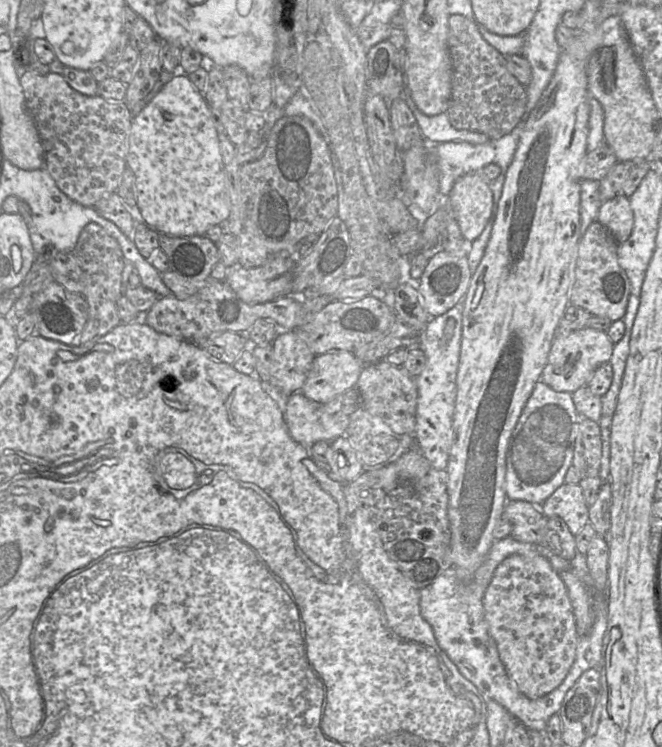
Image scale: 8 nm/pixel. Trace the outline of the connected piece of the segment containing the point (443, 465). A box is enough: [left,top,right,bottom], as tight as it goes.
[414,302,464,470]

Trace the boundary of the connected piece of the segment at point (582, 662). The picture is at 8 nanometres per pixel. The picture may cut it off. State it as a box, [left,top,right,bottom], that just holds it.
[420,536,607,731]

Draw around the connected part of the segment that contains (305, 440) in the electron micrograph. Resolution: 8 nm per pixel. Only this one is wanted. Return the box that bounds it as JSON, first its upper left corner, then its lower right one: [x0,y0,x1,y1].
[285,391,351,447]

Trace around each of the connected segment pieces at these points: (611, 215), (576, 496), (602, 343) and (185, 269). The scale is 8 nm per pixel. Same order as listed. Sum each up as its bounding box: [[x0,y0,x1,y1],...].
[[597,196,634,243],[537,483,589,536],[540,327,614,393],[159,233,220,282]]

